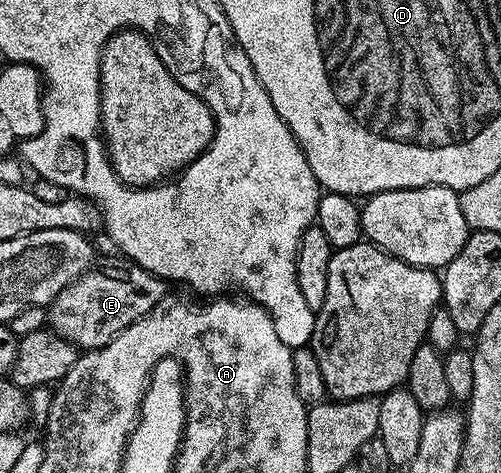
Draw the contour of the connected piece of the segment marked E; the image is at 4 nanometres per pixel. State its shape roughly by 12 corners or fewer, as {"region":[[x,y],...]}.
{"region":[[143,267],[92,269],[49,304],[50,330],[83,351],[168,298]]}

